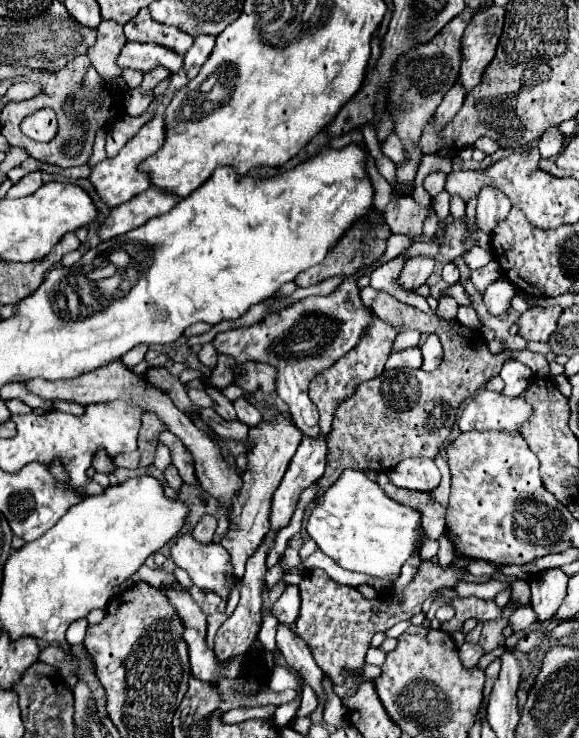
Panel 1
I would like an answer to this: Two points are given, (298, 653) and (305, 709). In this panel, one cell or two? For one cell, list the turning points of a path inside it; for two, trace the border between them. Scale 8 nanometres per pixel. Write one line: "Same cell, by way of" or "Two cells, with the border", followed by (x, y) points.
Two cells, with the border (303, 683), (309, 684), (314, 689), (314, 692), (316, 692), (317, 694), (317, 699), (319, 700), (319, 703)

